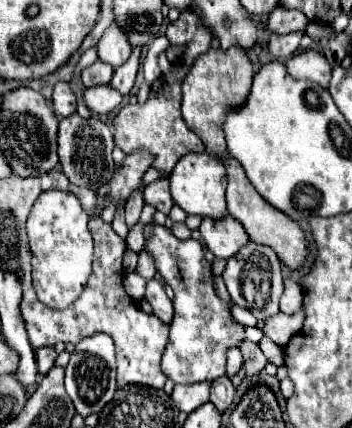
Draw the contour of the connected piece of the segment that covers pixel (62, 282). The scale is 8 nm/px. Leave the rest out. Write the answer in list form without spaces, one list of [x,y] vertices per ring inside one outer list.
[[[56,188],[42,192],[30,210],[26,230],[32,254],[32,284],[38,298],[50,308],[66,308],[86,286],[94,253],[93,238],[86,228],[90,218],[92,214],[78,204],[72,192]]]

